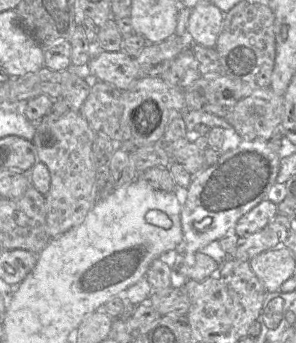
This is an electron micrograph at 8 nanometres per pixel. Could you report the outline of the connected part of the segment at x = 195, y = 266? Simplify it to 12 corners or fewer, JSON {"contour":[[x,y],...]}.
{"contour":[[176,250],[173,269],[201,282],[217,273],[220,263],[199,252]]}

